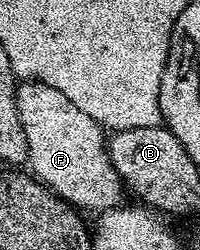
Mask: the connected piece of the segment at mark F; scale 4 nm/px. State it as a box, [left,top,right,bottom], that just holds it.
[16,79,123,210]

